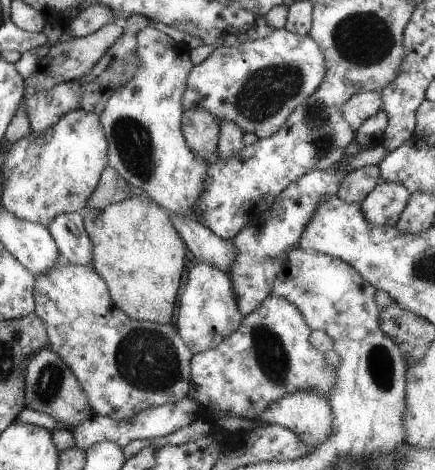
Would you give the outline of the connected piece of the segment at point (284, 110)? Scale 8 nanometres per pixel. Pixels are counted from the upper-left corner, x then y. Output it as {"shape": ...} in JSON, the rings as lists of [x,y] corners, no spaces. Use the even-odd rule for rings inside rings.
{"shape":[[[282,28],[258,40],[216,48],[188,75],[182,106],[184,110],[198,107],[210,111],[218,120],[236,121],[242,132],[268,138],[283,127],[298,105],[314,94],[326,71],[324,53],[310,35],[301,37]]]}

